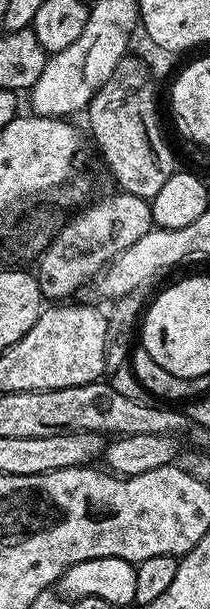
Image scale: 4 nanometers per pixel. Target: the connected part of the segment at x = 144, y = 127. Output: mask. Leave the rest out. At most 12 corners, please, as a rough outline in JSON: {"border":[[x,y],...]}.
{"border":[[127,55],[84,117],[121,192],[176,172],[154,81]]}

